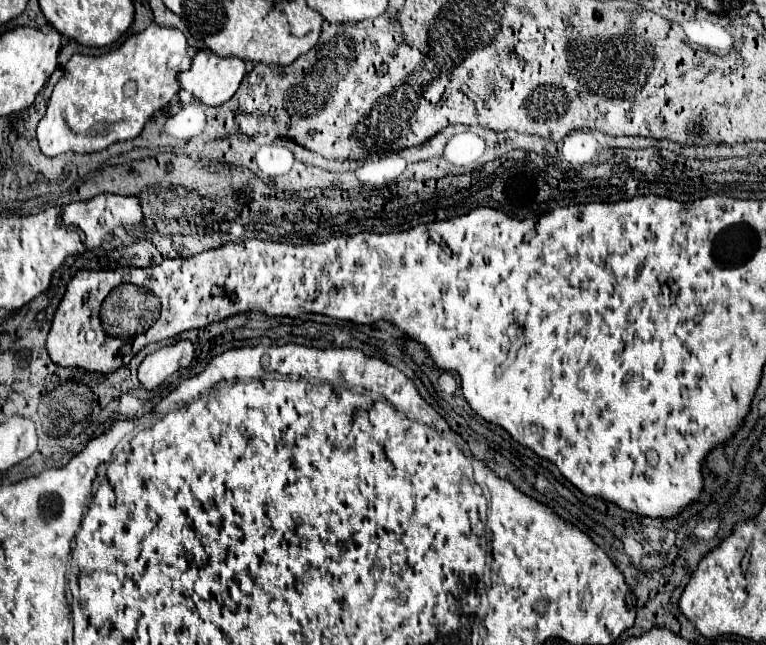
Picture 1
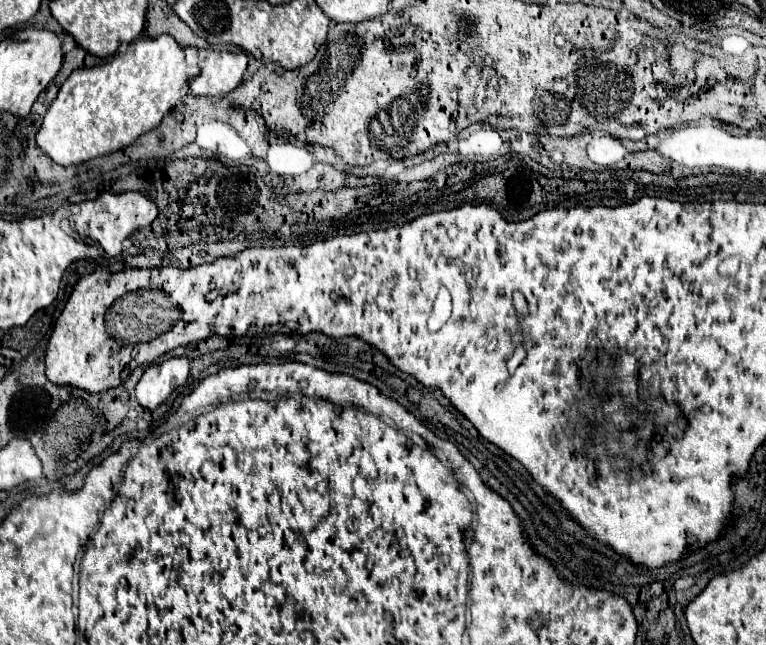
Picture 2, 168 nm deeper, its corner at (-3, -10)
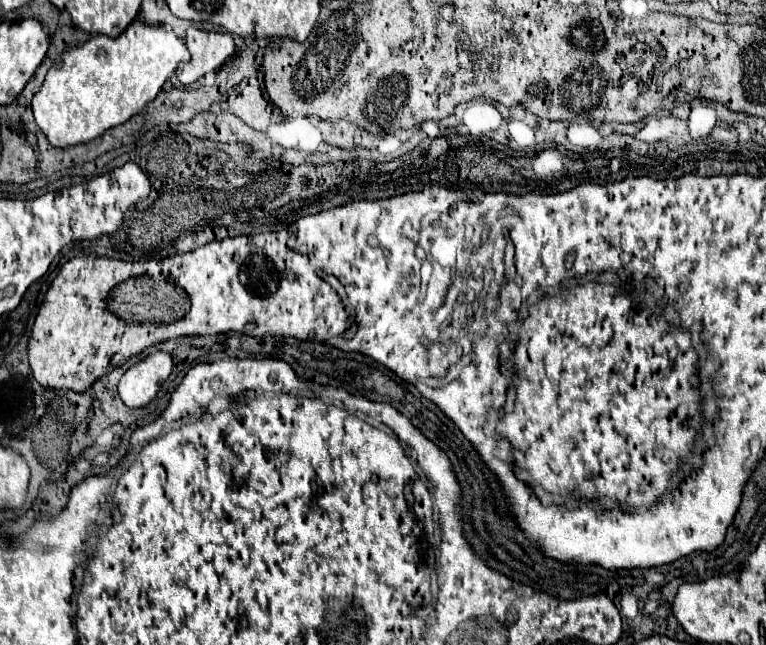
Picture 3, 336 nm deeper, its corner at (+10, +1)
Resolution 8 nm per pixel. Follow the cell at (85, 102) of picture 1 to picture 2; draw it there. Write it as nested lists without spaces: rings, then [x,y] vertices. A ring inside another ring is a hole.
[[[160,35],[154,39],[140,37],[112,61],[90,69],[76,69],[66,79],[42,121],[36,143],[54,163],[62,167],[78,165],[88,159],[118,151],[120,147],[128,147],[136,137],[154,129],[162,121],[162,117],[176,105],[176,101],[188,93],[188,79],[192,75],[198,75],[198,71],[200,67],[186,59],[186,49],[180,47],[170,35]]]

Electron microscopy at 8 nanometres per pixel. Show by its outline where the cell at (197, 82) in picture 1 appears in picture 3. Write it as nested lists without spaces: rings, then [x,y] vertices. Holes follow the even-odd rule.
[[[189,28],[185,44],[191,52],[189,64],[179,64],[175,76],[181,84],[193,84],[197,78],[219,70],[233,54],[233,38],[223,32],[205,32]]]

